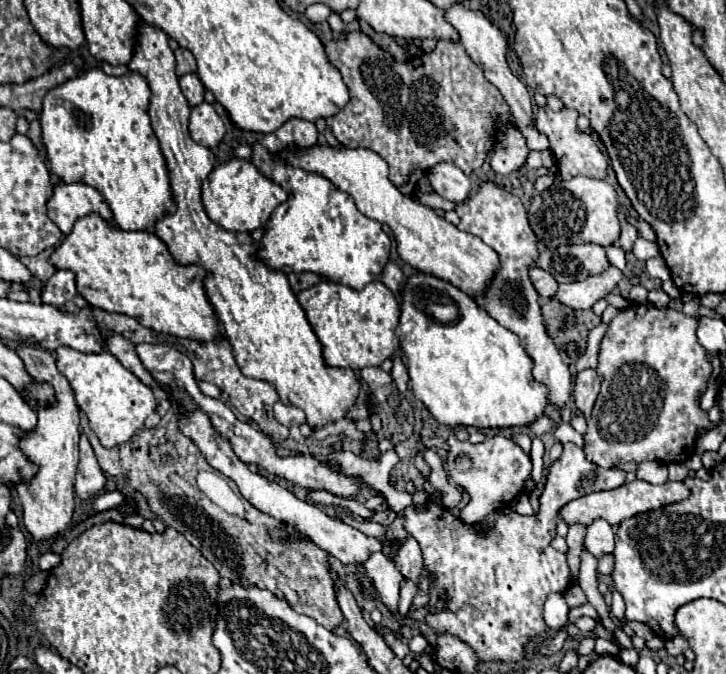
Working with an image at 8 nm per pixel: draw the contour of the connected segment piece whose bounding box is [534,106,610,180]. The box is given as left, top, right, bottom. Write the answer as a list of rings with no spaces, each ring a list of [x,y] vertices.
[[[544,106],[544,108],[538,108],[534,122],[536,122],[536,128],[550,138],[550,150],[552,150],[552,154],[556,158],[556,166],[558,166],[558,172],[560,172],[560,178],[562,180],[570,180],[574,176],[604,178],[606,176],[606,170],[610,168],[608,156],[600,150],[598,140],[596,140],[594,134],[578,132],[576,118],[578,118],[578,112],[576,110],[552,112],[548,106]]]

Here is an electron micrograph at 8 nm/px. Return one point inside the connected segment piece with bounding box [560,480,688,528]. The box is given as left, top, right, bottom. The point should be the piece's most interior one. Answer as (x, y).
(616, 505)

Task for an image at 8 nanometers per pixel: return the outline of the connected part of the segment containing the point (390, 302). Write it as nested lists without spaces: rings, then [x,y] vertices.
[[[322,280],[298,292],[296,298],[322,344],[322,356],[328,366],[352,370],[362,370],[364,366],[380,366],[400,346],[396,338],[400,306],[394,294],[380,280],[370,282],[360,292],[336,282]]]

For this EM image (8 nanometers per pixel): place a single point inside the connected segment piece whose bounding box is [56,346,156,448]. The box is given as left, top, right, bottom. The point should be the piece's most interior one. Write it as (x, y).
(116, 402)

